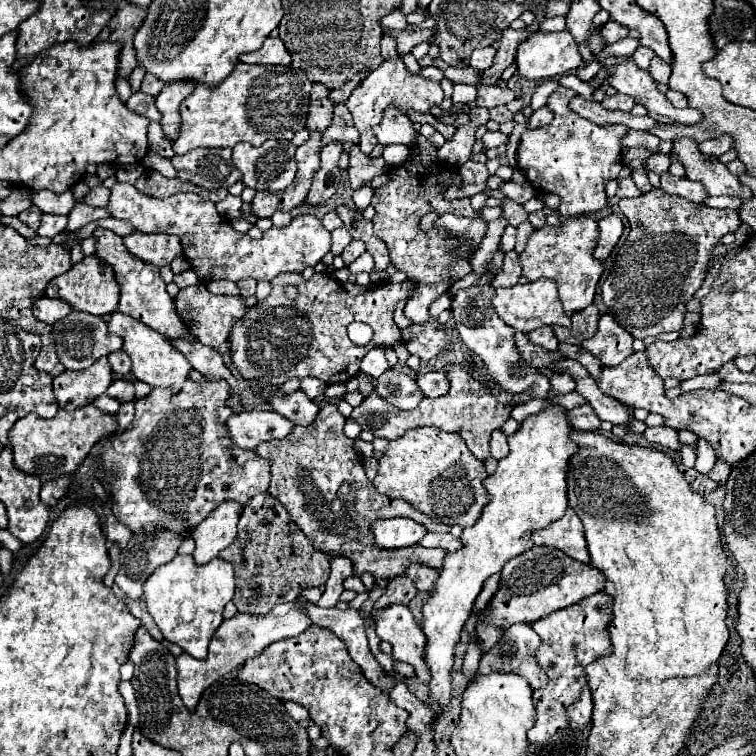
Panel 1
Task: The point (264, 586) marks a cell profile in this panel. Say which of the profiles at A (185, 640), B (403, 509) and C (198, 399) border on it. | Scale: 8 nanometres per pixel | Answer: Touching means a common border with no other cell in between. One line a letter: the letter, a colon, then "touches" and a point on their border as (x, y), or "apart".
A: touches (233, 572)
B: touches (297, 525)
C: touches (253, 496)

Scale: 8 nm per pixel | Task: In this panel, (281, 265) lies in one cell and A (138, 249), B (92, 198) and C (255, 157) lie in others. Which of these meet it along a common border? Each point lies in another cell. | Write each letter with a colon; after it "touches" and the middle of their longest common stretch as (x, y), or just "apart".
A: touches (164, 233)
B: touches (108, 198)
C: apart

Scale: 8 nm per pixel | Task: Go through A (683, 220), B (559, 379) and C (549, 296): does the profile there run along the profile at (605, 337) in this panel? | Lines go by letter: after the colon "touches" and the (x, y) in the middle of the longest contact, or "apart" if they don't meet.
A: touches (621, 325)
B: apart
C: apart

